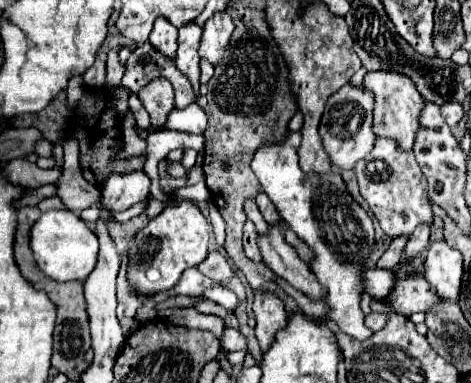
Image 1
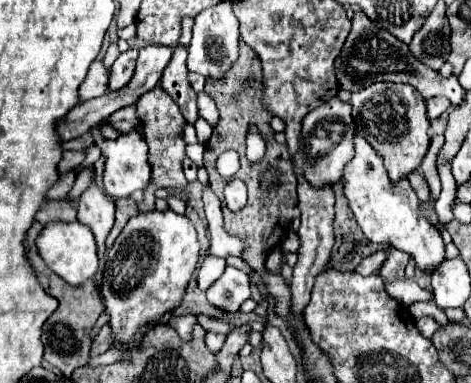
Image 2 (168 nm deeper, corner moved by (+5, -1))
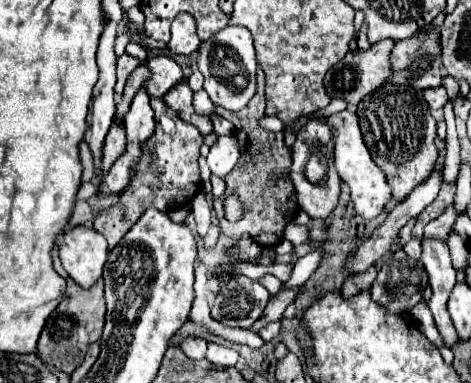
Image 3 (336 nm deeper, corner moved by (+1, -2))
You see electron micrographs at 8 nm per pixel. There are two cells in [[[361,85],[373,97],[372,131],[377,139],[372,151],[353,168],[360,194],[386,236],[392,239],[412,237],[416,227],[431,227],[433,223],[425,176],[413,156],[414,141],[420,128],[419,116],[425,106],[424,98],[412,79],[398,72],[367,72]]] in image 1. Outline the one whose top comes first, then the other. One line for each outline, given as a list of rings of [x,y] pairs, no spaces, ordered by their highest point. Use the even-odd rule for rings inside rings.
[[[367,72],[361,84],[373,97],[372,131],[377,138],[392,140],[400,151],[413,151],[414,141],[420,128],[419,116],[425,106],[412,79],[398,72]]]
[[[377,138],[372,151],[364,155],[353,168],[362,198],[370,206],[389,238],[412,237],[416,227],[432,226],[433,213],[425,176],[413,156],[413,151],[400,151],[392,140]]]

